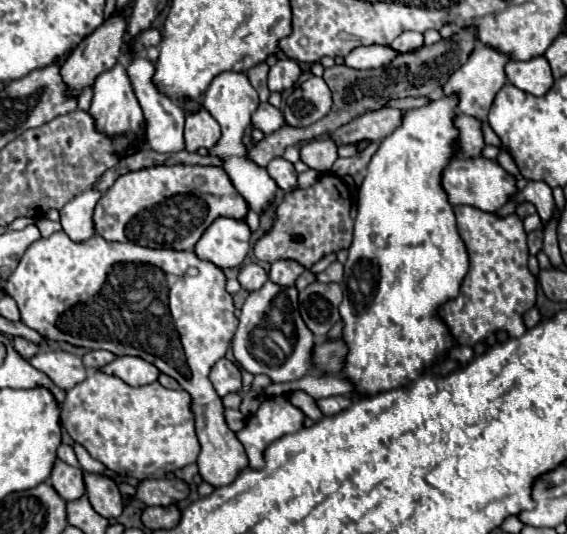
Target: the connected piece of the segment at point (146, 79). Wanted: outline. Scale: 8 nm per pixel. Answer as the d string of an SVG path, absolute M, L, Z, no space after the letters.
M136 55L128 65L126 65L126 71L128 71L128 77L130 77L130 83L134 87L134 93L138 97L138 103L144 111L144 117L148 119L148 131L146 131L146 137L148 137L148 145L150 149L154 149L156 153L176 153L176 151L182 151L184 149L184 137L182 137L182 131L184 131L184 113L182 109L156 85L154 81L154 63L144 57L144 55Z

